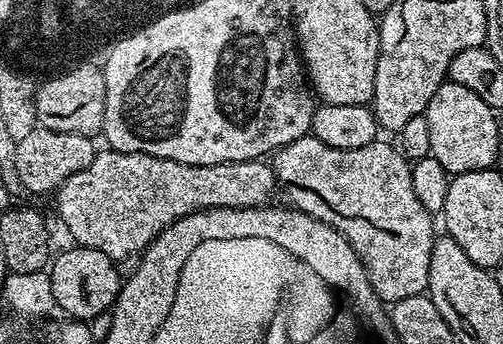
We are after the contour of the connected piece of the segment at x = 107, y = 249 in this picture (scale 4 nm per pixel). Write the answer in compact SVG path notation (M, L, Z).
M103 148L81 172L73 172L54 191L54 209L65 220L76 244L97 248L97 252L116 260L134 259L169 224L198 210L270 203L277 179L274 165L265 163L252 160L198 166L141 152Z

